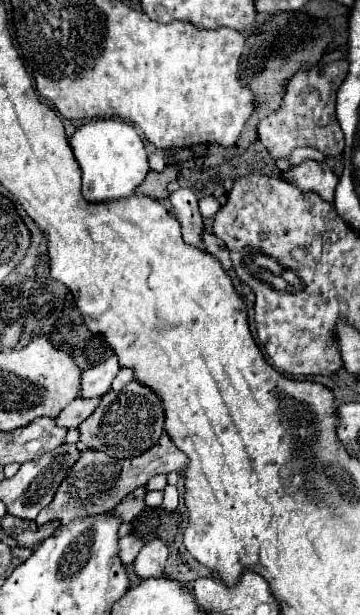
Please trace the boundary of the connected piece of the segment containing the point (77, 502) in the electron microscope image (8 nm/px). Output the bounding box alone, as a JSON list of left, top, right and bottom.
[36,432,188,524]

